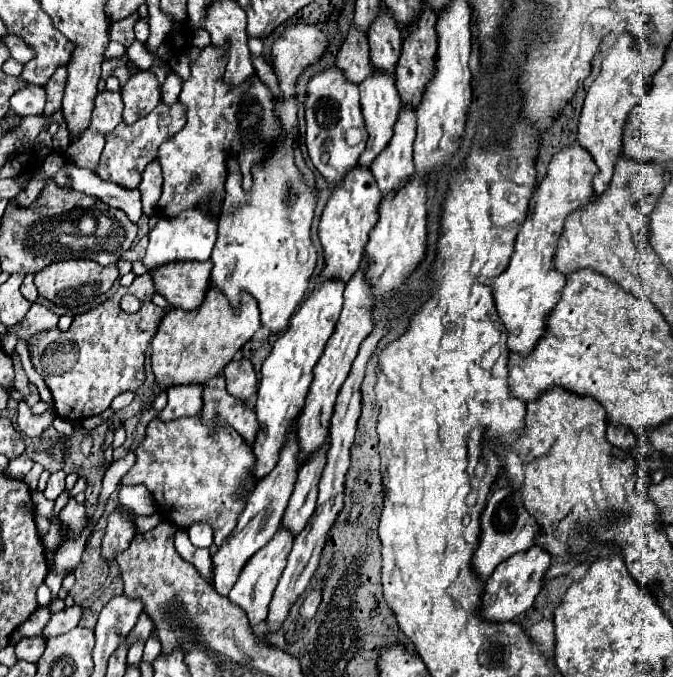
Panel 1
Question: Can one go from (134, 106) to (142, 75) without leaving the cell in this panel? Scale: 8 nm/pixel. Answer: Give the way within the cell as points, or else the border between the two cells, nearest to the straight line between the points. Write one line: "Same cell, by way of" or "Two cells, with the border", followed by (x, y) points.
Same cell, by way of (128, 89)

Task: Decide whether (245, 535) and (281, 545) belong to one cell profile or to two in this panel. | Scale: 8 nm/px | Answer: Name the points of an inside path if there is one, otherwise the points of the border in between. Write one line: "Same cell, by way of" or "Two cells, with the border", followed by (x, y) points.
Two cells, with the border (240, 575), (245, 564), (248, 564), (248, 561), (258, 551), (261, 551), (269, 543), (269, 540), (273, 539), (273, 536), (276, 536), (281, 527)

